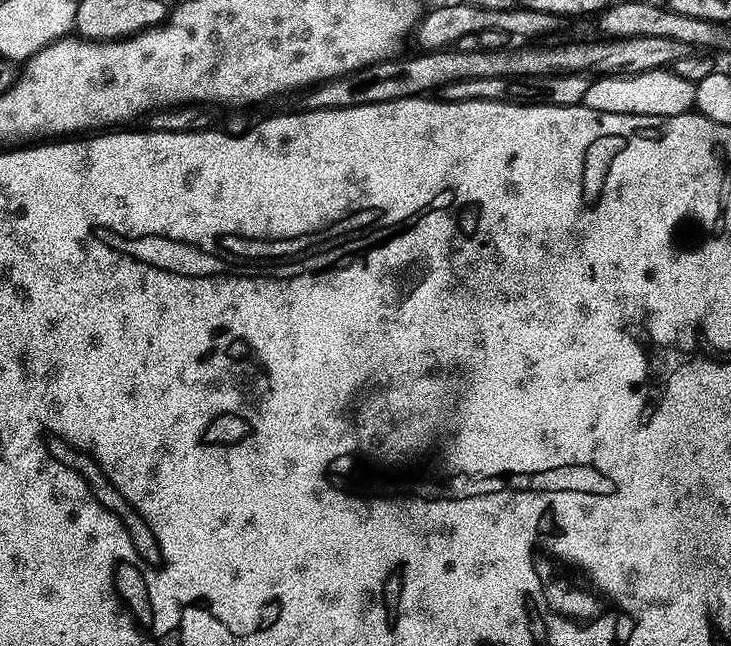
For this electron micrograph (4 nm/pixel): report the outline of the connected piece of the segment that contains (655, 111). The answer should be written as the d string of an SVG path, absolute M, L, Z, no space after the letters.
M655 68L649 72L635 74L621 74L618 76L605 76L596 78L589 83L583 104L594 110L603 112L621 112L635 116L681 116L684 112L693 111L696 102L695 83L680 77L672 68Z

